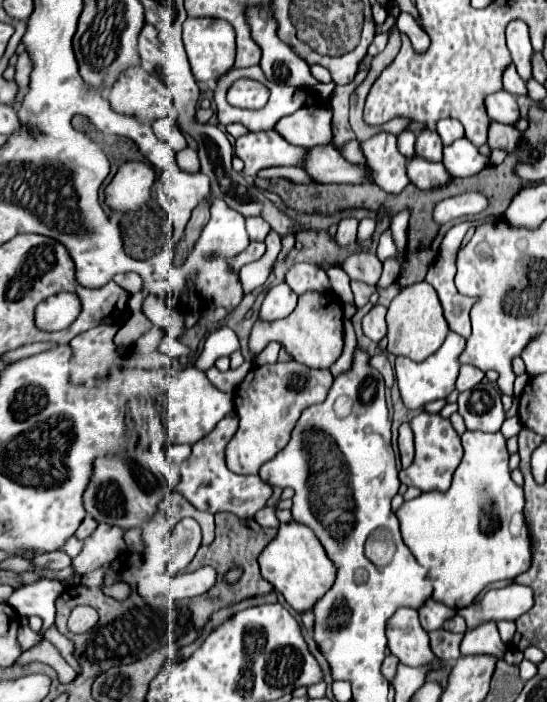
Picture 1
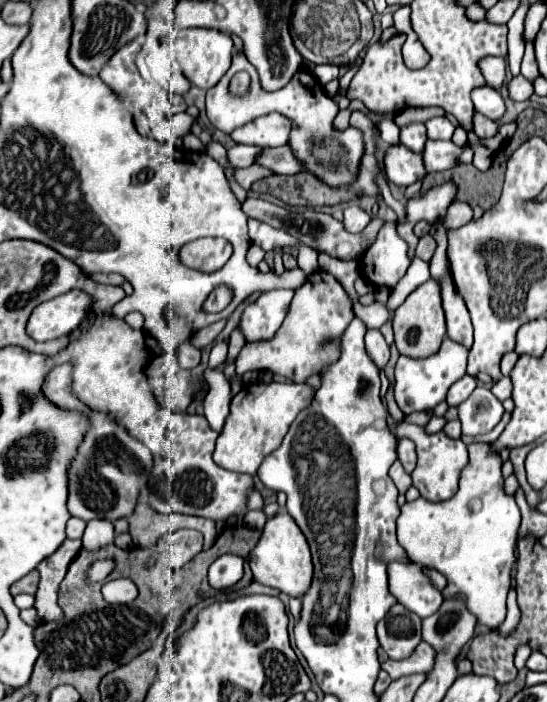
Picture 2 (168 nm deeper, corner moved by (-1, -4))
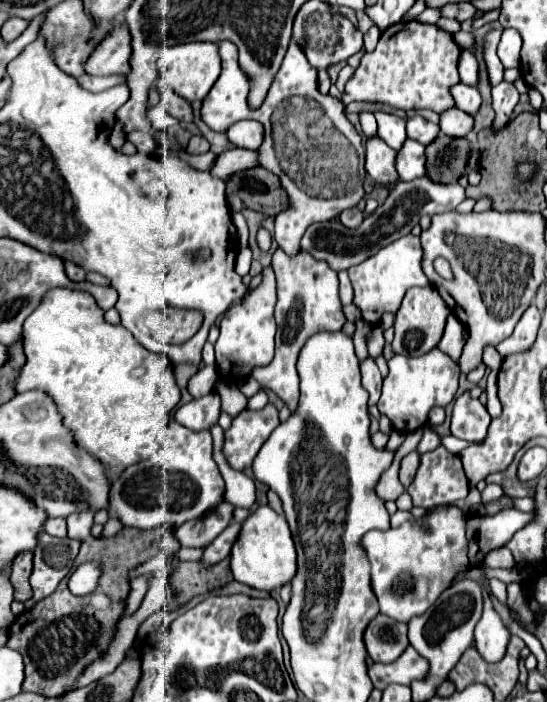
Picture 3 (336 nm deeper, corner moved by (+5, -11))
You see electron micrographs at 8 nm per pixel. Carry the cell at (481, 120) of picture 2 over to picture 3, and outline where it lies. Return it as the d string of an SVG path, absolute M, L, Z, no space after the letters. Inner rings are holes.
M458 107L446 109L440 113L440 125L442 125L442 133L444 135L452 135L452 137L464 137L472 131L472 117L464 111L460 111Z

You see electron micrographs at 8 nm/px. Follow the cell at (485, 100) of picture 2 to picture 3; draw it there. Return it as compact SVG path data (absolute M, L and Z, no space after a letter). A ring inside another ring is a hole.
M456 83L454 87L450 87L450 93L454 97L454 103L458 109L466 111L468 115L474 115L480 109L480 93L476 91L476 87L464 85L464 83Z

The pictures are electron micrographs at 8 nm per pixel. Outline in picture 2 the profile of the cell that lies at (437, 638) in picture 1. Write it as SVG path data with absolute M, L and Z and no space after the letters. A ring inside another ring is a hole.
M420 642L418 648L414 650L414 656L410 656L410 660L386 660L382 664L382 668L390 674L392 680L398 680L400 676L408 676L408 674L416 674L416 672L430 672L436 664L436 650L428 644L428 642Z

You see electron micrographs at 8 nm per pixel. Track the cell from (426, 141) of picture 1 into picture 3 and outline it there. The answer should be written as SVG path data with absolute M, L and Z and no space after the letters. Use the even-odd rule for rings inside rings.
M376 111L374 113L376 123L378 123L378 137L382 141L386 141L392 149L400 149L400 143L404 143L404 119L390 115L390 113L382 113Z

